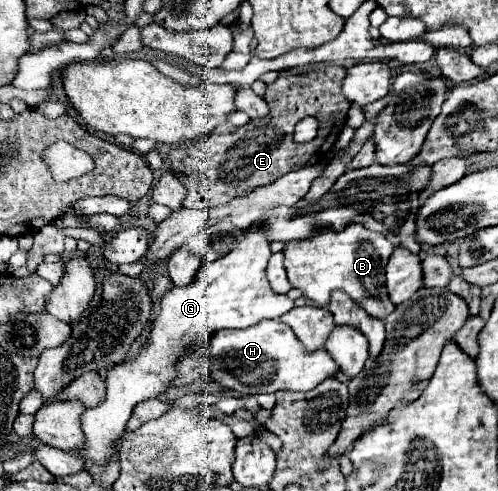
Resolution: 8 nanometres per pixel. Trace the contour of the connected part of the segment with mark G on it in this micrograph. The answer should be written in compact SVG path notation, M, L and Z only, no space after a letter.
M250 228L244 230L242 234L242 242L228 252L226 256L222 256L220 260L214 260L210 264L204 264L198 274L194 276L194 280L188 286L174 286L170 288L162 298L160 298L160 312L158 316L152 320L150 326L150 334L146 338L146 346L128 362L116 364L106 372L106 396L104 400L94 406L94 408L86 408L82 412L82 430L84 430L84 446L80 450L74 450L84 466L86 462L94 462L98 466L106 466L110 462L110 458L114 456L118 442L122 440L122 434L126 432L126 422L130 420L130 414L134 410L134 406L138 402L150 400L150 398L158 398L160 394L164 394L168 390L168 386L172 384L172 380L178 376L176 364L194 348L206 348L206 342L210 342L210 338L218 332L218 330L240 330L240 328L250 328L254 324L258 324L264 318L276 320L282 314L286 314L288 310L294 308L294 300L290 300L288 296L280 296L274 294L270 290L270 284L266 280L266 264L272 256L270 252L270 242L266 240L268 232L264 228Z

